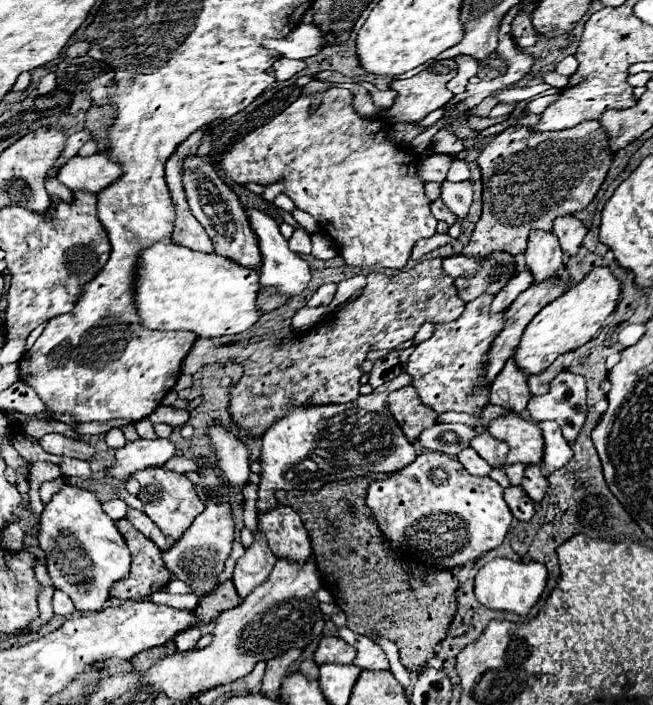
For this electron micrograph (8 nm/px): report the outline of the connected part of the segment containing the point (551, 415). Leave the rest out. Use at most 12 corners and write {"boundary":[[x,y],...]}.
{"boundary":[[559,372],[531,396],[531,420],[553,420],[573,442],[587,418],[585,378]]}

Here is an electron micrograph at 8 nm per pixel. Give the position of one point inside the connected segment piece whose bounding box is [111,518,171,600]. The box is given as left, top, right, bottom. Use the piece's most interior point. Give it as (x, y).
(148, 574)

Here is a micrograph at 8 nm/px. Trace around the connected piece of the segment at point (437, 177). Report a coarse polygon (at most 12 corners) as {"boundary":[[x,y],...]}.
{"boundary":[[433,154],[419,164],[423,182],[445,182],[449,158]]}

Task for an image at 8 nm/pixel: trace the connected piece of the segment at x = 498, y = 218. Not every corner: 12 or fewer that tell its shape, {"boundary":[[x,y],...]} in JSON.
{"boundary":[[599,120],[511,126],[477,160],[462,254],[523,254],[589,206],[613,154]]}

